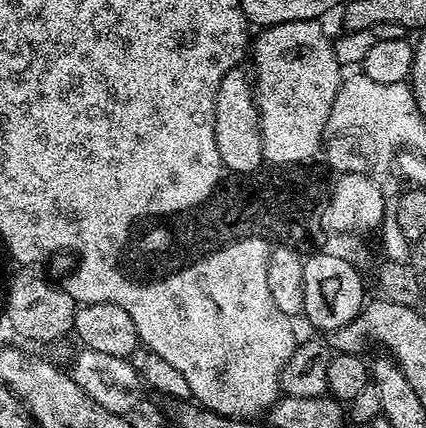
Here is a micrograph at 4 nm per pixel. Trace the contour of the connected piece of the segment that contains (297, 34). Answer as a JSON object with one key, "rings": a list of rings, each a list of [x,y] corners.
{"rings":[[[317,20],[272,24],[254,39],[251,48],[254,92],[266,163],[297,164],[316,152],[318,155],[322,147],[343,73],[331,38],[320,24]]]}

